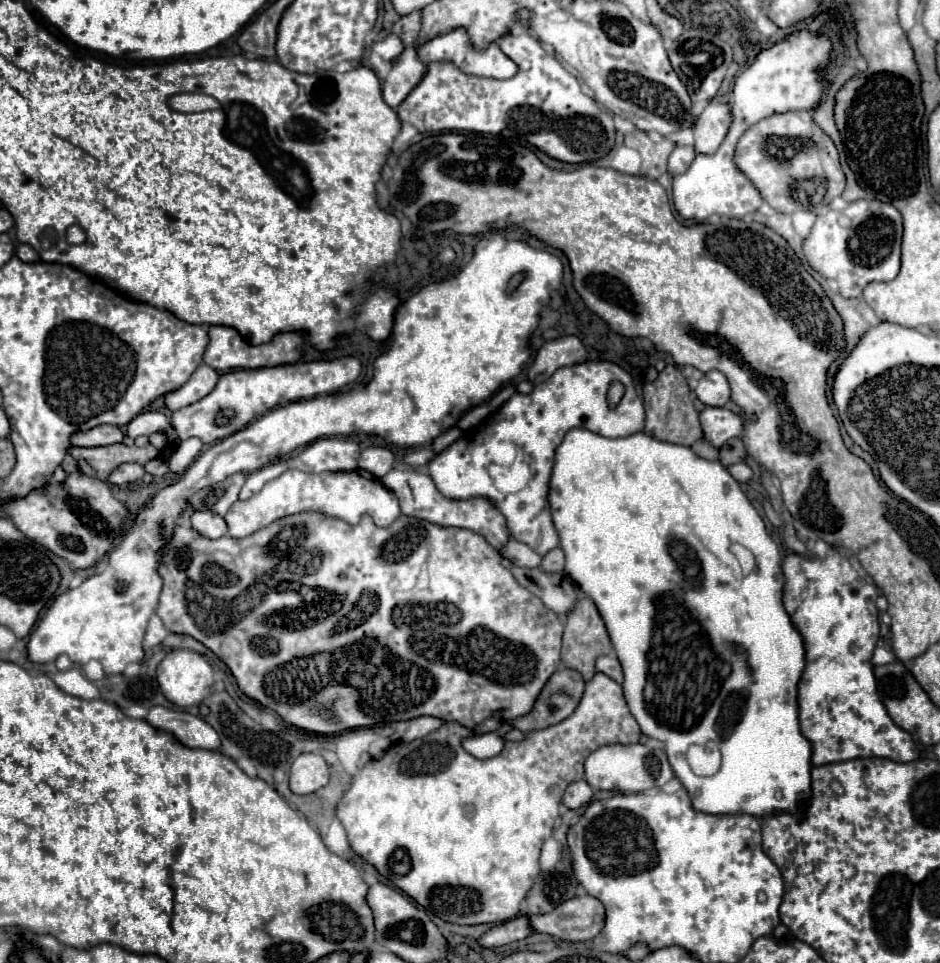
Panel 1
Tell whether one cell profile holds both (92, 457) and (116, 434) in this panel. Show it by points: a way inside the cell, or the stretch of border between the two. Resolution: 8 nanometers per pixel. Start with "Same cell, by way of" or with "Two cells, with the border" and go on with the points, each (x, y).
Two cells, with the border (70, 445), (85, 448), (96, 448), (101, 446), (110, 446), (113, 444), (123, 443)

